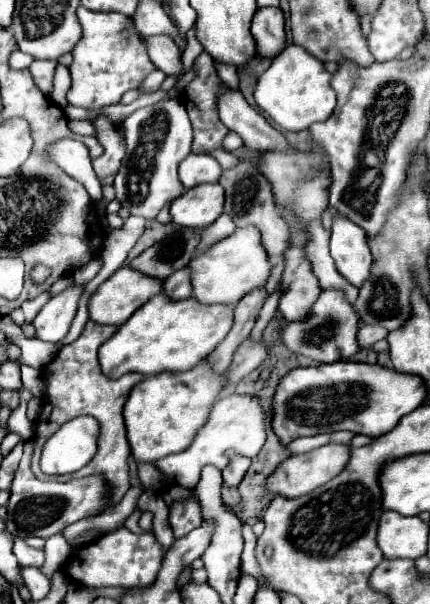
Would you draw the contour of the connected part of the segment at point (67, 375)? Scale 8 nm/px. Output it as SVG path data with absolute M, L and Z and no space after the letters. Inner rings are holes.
M88 322L84 326L84 330L77 340L72 344L64 346L58 352L58 356L44 368L44 380L46 380L46 394L48 394L48 402L44 400L38 422L36 422L36 446L34 446L34 456L32 456L32 472L38 480L72 480L72 478L84 478L84 476L104 476L108 488L108 506L112 508L116 506L126 490L130 488L130 478L128 478L128 456L130 456L130 444L126 438L126 426L124 426L124 418L122 418L122 406L126 402L128 392L144 378L142 374L124 374L118 380L110 380L108 376L104 376L100 372L98 366L98 358L96 352L100 348L100 344L110 338L116 332L116 326L100 326L94 322ZM82 414L90 414L98 420L100 424L100 436L98 436L98 452L92 460L80 469L80 472L74 474L64 474L57 476L48 476L40 470L40 452L44 442L70 418L82 416Z

